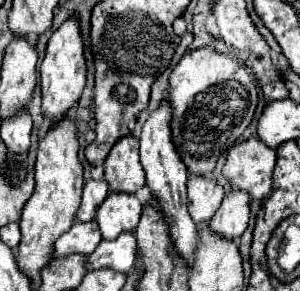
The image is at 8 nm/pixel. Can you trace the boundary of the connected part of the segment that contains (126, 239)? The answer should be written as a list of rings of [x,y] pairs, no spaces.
[[[124,232],[116,240],[102,240],[98,248],[86,258],[86,270],[112,268],[116,272],[130,272],[134,262],[136,238],[132,232]]]

